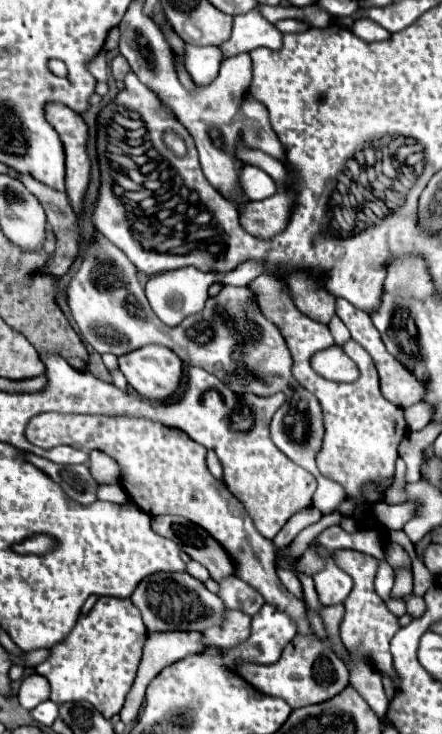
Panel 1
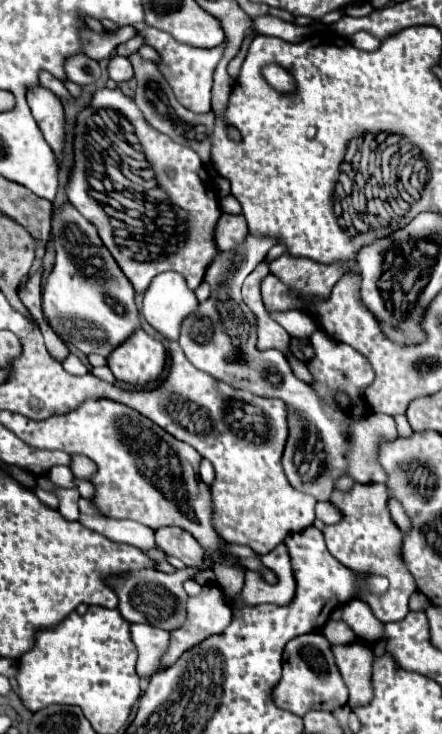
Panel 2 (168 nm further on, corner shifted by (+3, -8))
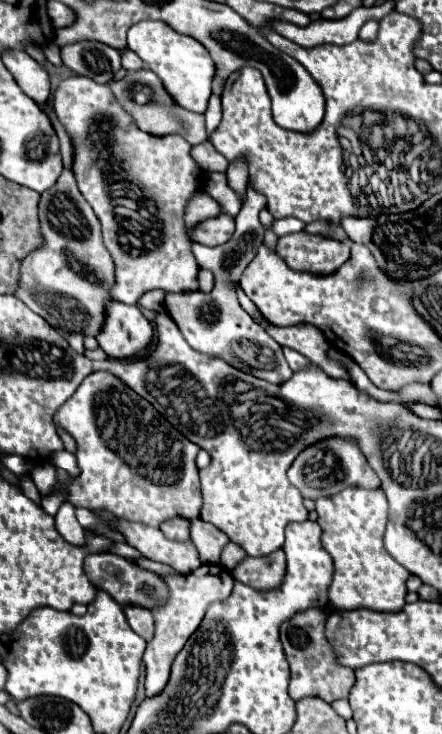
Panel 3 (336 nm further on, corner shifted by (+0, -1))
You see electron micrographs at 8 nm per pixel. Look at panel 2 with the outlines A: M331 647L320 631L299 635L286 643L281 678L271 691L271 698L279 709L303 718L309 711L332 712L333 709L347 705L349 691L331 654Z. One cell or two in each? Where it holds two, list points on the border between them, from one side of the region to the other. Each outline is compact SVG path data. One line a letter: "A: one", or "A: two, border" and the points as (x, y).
A: one

